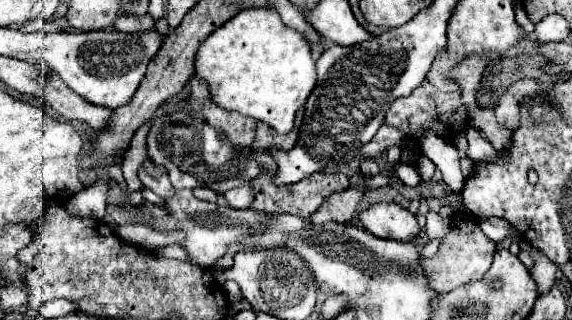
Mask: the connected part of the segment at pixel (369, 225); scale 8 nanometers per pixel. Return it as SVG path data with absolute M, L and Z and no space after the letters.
M378 202L358 214L362 226L378 238L412 240L418 234L414 214L394 202Z

